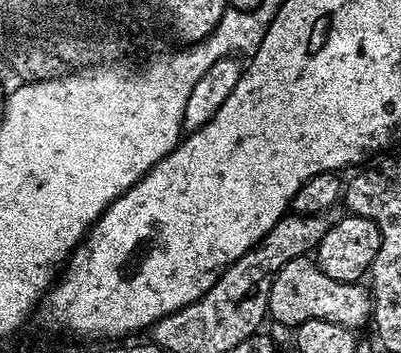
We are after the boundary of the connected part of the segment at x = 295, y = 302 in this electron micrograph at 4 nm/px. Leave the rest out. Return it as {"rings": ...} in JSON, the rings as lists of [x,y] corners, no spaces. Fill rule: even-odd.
{"rings":[[[309,256],[297,257],[288,263],[284,263],[282,270],[274,276],[272,291],[268,299],[269,316],[271,318],[275,317],[282,325],[290,325],[289,327],[303,325],[308,319],[324,319],[328,323],[336,323],[337,325],[343,325],[345,329],[358,331],[361,330],[360,327],[365,321],[367,324],[371,320],[373,312],[372,294],[365,284],[328,279],[328,275],[324,275],[321,267]]]}

